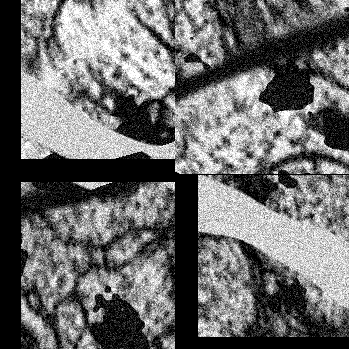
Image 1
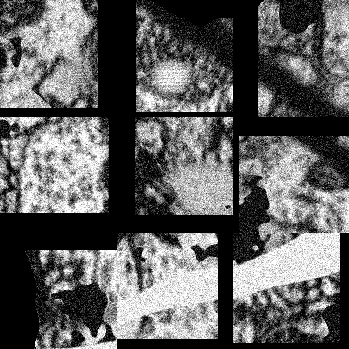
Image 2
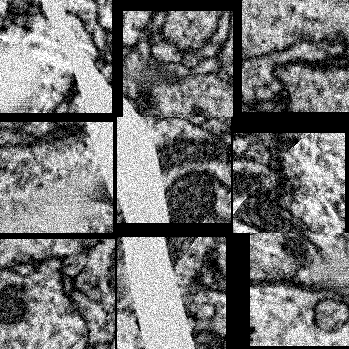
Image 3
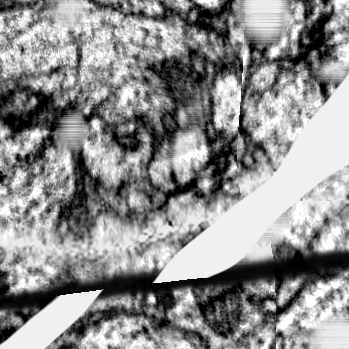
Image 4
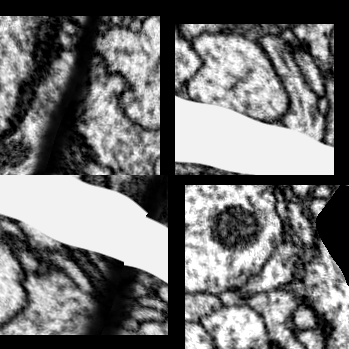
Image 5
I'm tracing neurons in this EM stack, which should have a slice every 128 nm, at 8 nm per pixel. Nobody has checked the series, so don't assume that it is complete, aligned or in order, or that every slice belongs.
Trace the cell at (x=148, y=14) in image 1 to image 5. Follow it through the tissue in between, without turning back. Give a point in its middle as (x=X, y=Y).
(x=306, y=124)

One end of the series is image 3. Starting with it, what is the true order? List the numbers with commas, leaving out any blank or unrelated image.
3, 4, 1, 5, 2

